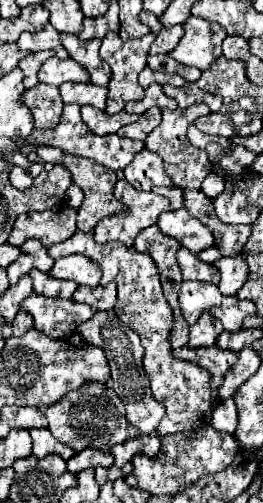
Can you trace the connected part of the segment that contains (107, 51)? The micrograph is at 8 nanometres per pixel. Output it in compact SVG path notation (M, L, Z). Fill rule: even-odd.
M108 32L102 40L100 46L100 58L104 62L110 64L112 68L112 76L110 76L110 84L108 84L108 98L106 98L106 112L108 114L118 114L120 110L124 110L126 102L130 100L142 100L144 98L144 88L138 84L138 74L146 68L146 56L150 52L150 46L154 42L154 34L146 34L138 40L128 40L124 42L116 32Z

